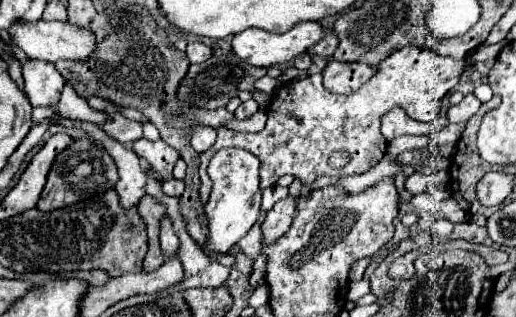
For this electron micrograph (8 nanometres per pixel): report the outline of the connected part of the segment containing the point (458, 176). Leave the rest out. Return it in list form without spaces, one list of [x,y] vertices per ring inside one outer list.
[[[494,95],[491,100],[482,104],[478,112],[468,120],[464,134],[456,144],[458,152],[454,154],[454,160],[450,166],[450,188],[452,188],[452,196],[458,200],[458,204],[466,214],[490,216],[498,210],[498,208],[484,208],[476,198],[476,184],[480,182],[480,178],[496,170],[494,166],[484,166],[484,160],[480,158],[476,148],[476,134],[483,116],[500,103],[500,96]]]

